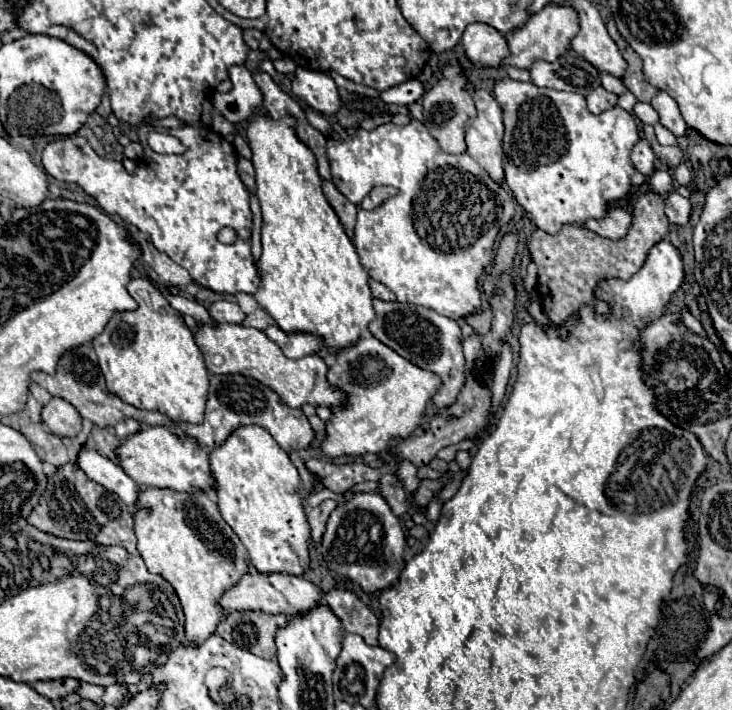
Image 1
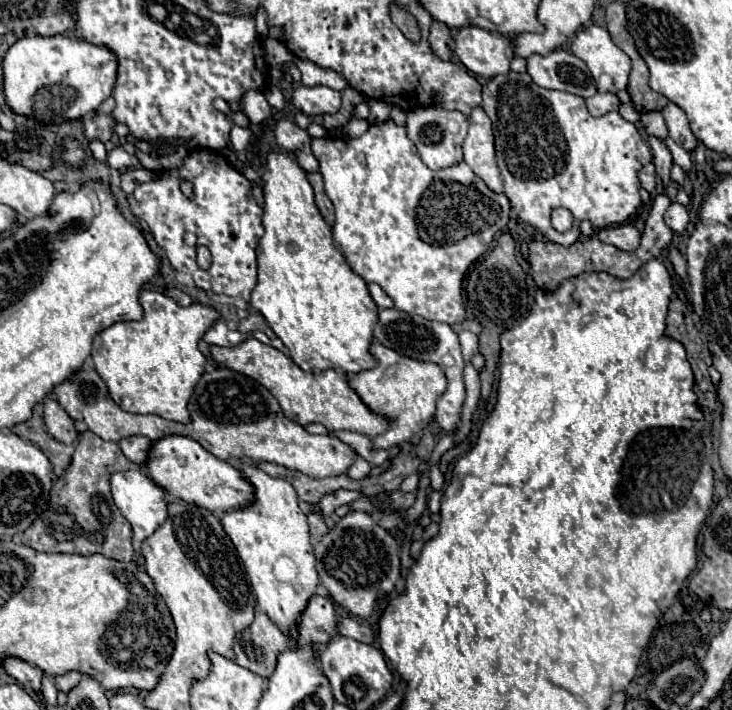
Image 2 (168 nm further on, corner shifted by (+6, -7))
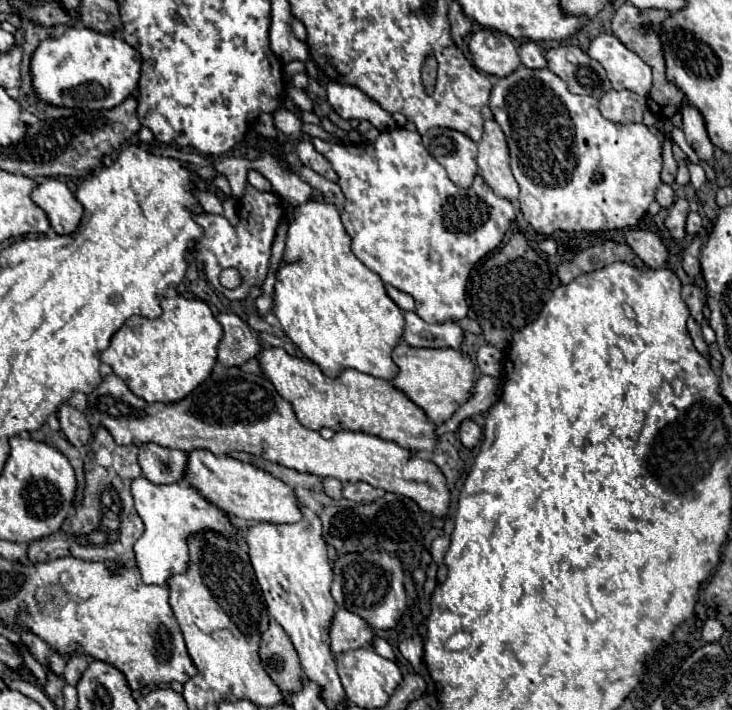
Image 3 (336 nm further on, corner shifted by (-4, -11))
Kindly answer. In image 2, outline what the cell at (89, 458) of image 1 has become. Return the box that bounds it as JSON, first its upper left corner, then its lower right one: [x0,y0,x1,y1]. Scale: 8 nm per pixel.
[111,469,167,563]

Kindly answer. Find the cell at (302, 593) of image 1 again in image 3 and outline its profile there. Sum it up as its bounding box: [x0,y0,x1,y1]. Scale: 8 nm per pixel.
[331,609,375,653]

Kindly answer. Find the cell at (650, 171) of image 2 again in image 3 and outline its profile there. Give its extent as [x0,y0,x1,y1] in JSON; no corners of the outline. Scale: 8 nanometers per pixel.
[657,183,673,209]

